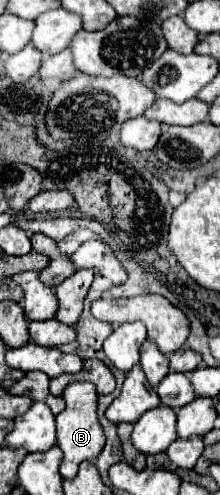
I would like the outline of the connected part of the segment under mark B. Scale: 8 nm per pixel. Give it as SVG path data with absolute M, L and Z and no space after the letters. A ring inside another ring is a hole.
M74 382L66 386L64 390L64 400L66 408L56 416L56 428L58 428L58 446L64 452L64 460L60 464L60 474L62 478L74 478L78 474L78 466L84 460L94 460L100 452L102 446L106 444L106 436L102 432L102 426L98 422L98 394L92 382Z

